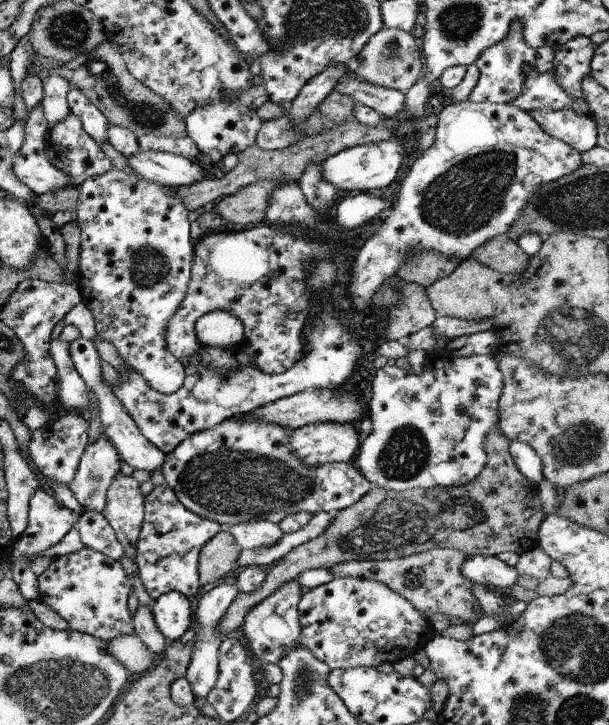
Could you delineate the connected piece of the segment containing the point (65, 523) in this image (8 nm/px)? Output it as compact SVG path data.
M33 487L32 498L28 502L28 526L15 539L14 549L9 556L13 562L11 570L13 581L18 585L19 593L27 602L34 599L39 600L41 593L38 590L37 574L34 574L34 571L30 568L32 558L40 556L41 552L44 552L52 545L58 544L58 541L62 540L62 537L66 536L72 528L76 528L78 531L80 517L81 513L77 513L66 506L59 506L56 499L42 488Z

